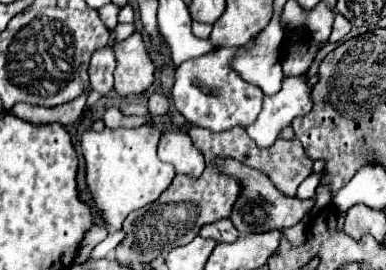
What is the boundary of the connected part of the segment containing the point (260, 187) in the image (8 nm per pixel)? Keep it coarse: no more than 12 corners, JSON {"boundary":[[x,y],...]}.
{"boundary":[[237,160],[221,172],[241,180],[231,222],[241,234],[295,226],[313,200],[283,196]]}

